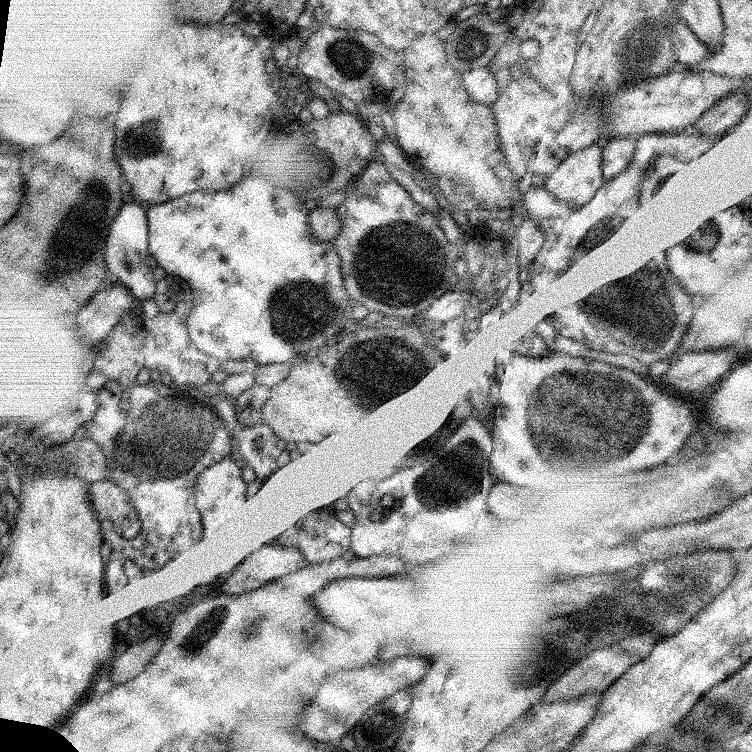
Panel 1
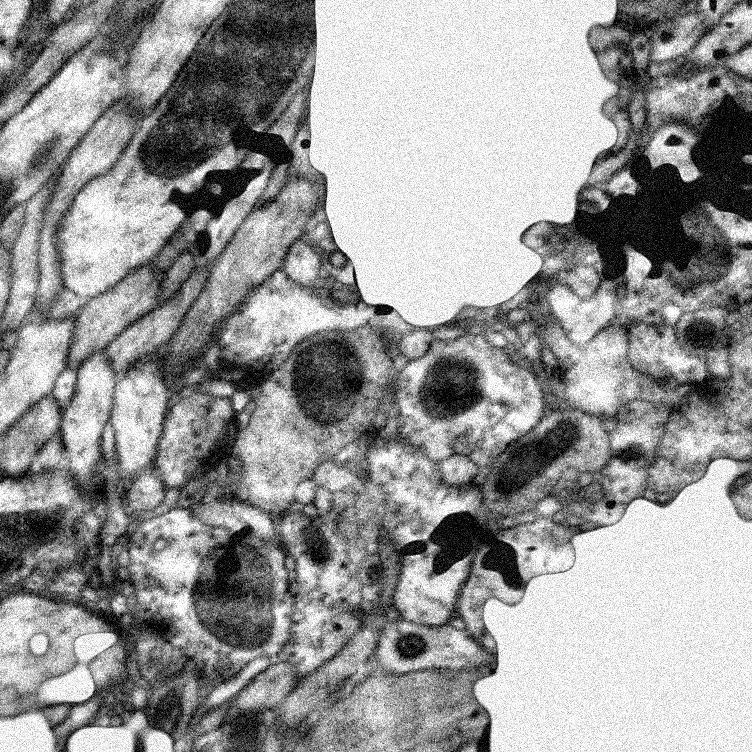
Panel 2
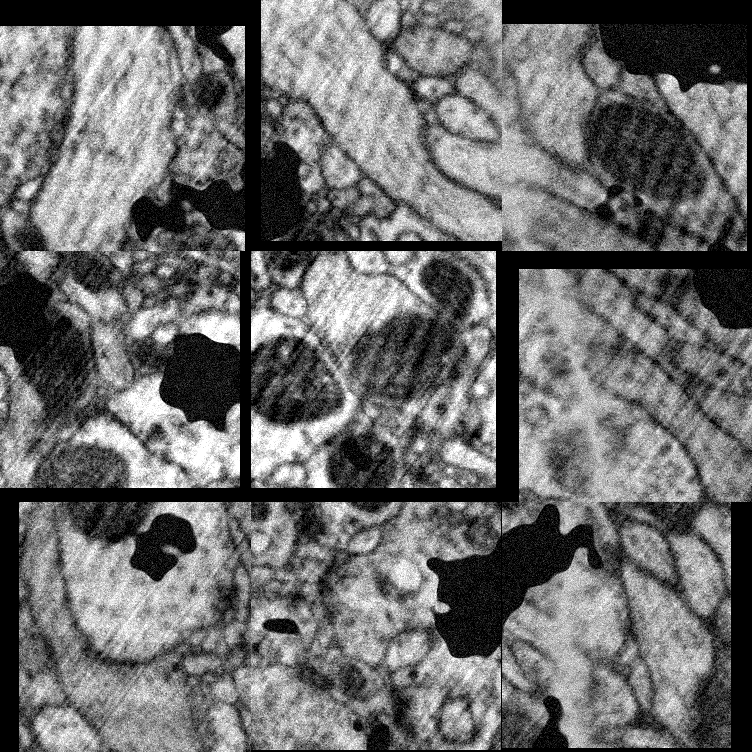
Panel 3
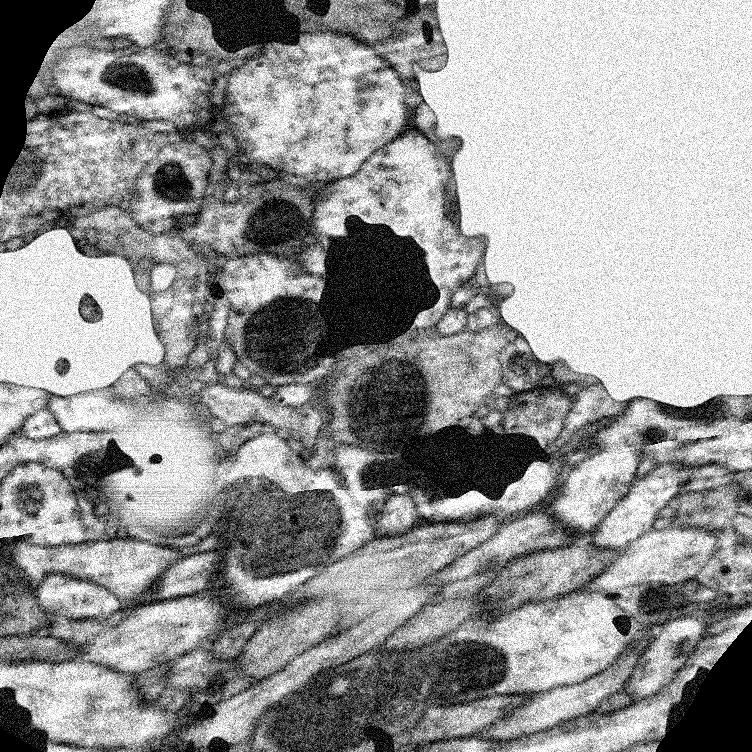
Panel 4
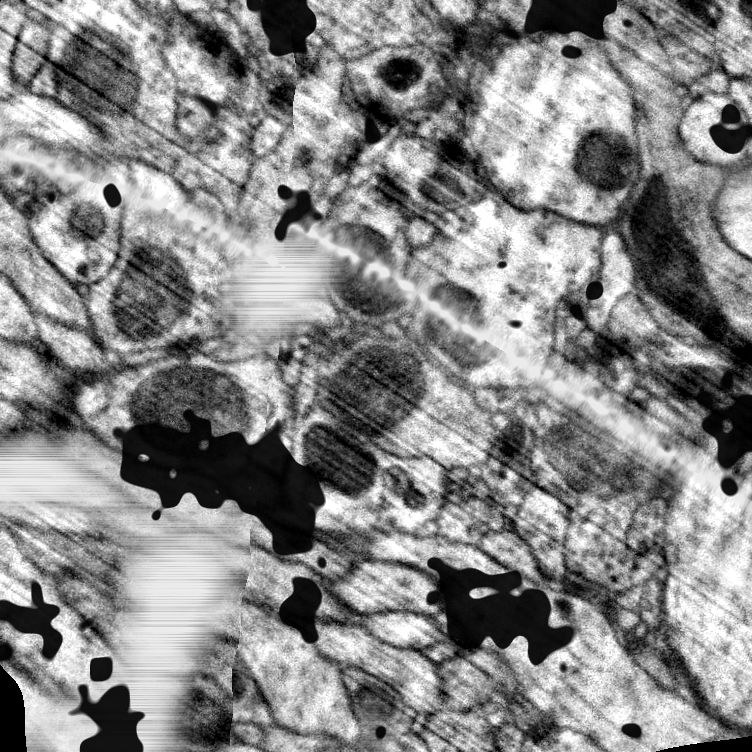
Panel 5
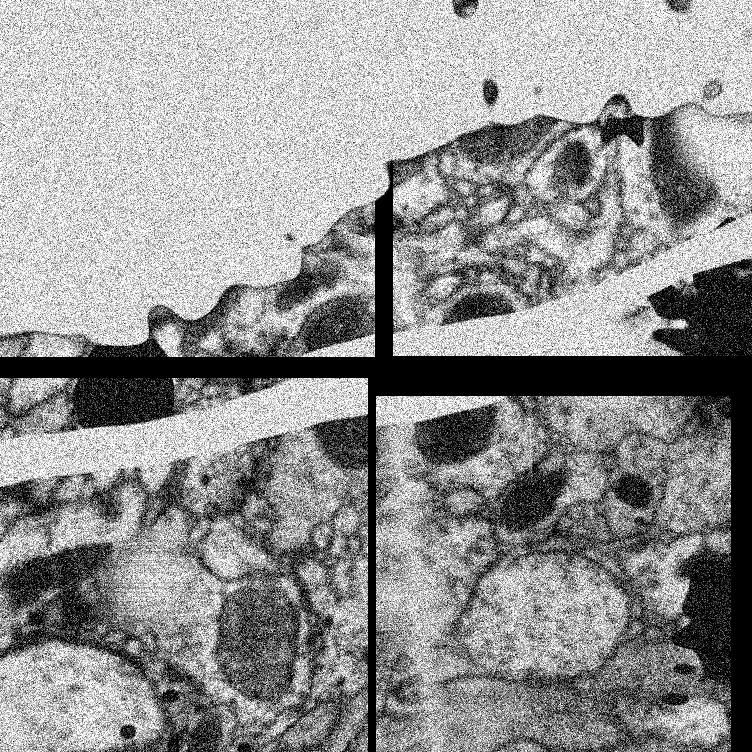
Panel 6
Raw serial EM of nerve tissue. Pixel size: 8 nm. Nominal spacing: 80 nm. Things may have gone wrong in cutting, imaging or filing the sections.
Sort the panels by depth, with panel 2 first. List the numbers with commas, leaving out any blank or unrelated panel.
2, 6, 4, 1, 5, 3

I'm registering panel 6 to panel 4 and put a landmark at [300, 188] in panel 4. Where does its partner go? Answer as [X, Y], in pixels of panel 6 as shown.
[521, 546]

